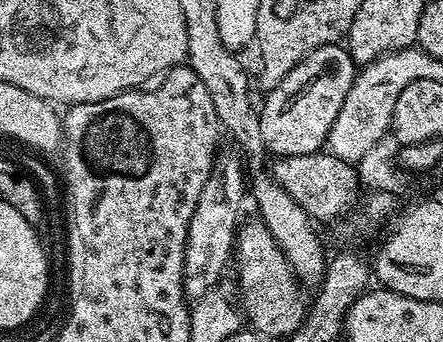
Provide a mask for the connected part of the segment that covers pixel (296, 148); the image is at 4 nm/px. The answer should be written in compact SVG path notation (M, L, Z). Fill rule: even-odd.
M344 44L324 45L311 55L307 55L276 87L264 94L265 102L260 102L259 112L261 122L259 131L261 141L274 158L290 157L291 155L311 155L322 152L323 146L329 140L331 123L335 123L335 115L339 115L339 107L343 107L343 99L347 99L347 91L351 91L351 83L355 76L355 62Z

